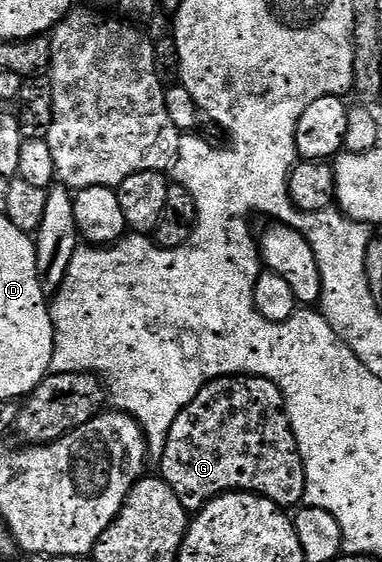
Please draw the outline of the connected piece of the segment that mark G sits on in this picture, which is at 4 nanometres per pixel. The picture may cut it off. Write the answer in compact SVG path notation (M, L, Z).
M230 377L230 378L214 378L212 382L207 382L201 388L201 392L197 392L197 396L189 405L181 412L181 416L177 416L177 420L173 420L173 428L167 437L167 443L163 449L163 457L158 459L157 466L160 466L161 476L169 484L169 488L173 488L173 492L177 492L177 496L181 500L181 504L188 512L198 512L207 505L208 502L218 498L220 494L230 494L232 492L242 492L244 494L259 494L263 498L273 500L277 505L290 508L290 506L298 507L303 502L303 493L305 492L305 468L301 460L301 452L297 448L297 440L293 436L293 428L291 421L287 419L287 412L283 405L283 393L279 391L279 386L273 384L269 380L254 377Z

